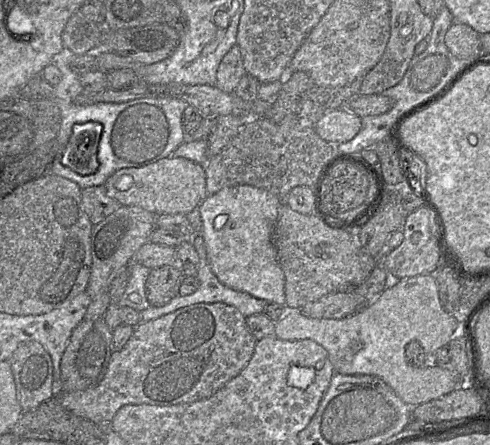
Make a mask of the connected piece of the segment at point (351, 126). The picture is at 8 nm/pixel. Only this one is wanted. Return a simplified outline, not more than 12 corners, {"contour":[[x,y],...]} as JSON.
{"contour":[[327,110],[314,131],[332,146],[352,140],[362,118]]}

